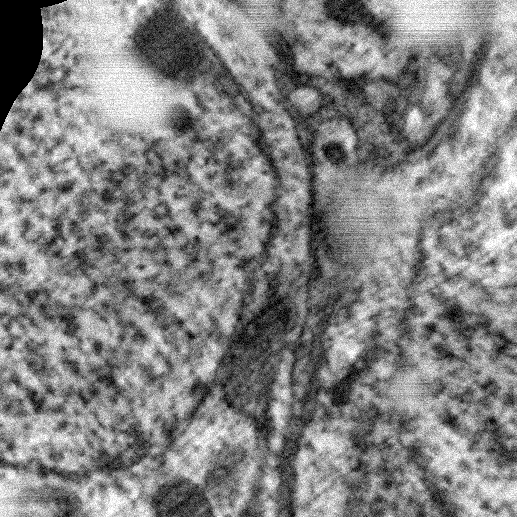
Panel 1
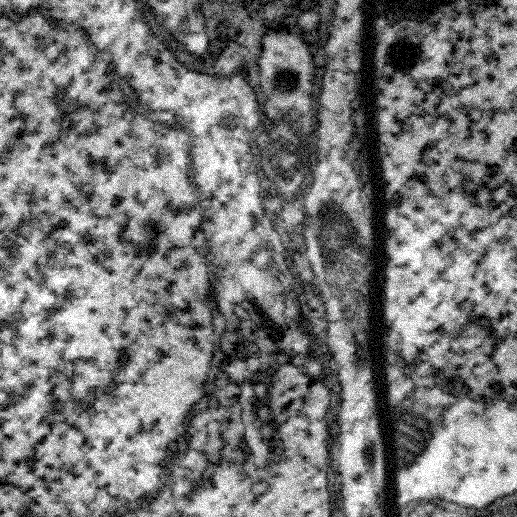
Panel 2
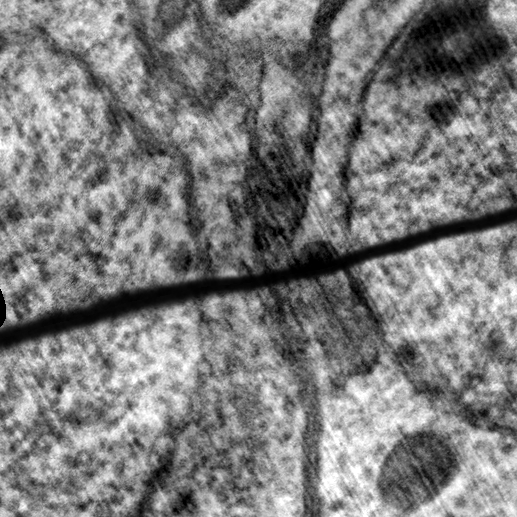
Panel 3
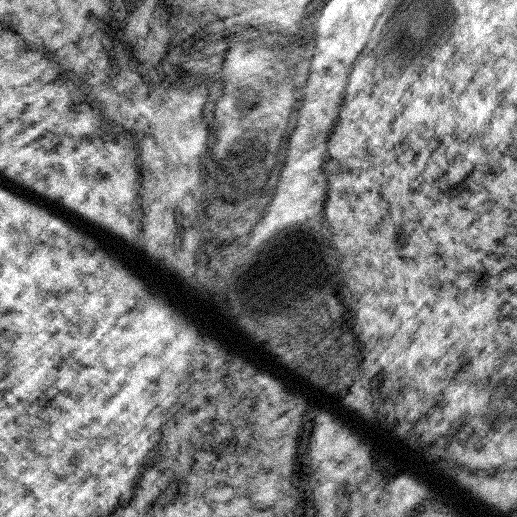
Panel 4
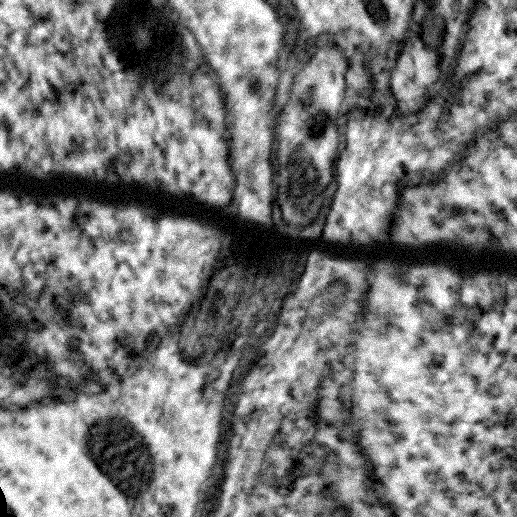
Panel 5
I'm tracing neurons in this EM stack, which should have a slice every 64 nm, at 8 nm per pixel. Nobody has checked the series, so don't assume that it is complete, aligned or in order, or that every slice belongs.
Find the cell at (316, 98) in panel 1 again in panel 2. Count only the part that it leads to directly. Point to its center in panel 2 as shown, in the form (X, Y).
(308, 22)

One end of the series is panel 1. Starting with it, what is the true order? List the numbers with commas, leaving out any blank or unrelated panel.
1, 2, 3, 4, 5

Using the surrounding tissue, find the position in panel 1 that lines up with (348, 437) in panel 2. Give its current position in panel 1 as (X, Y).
(271, 504)

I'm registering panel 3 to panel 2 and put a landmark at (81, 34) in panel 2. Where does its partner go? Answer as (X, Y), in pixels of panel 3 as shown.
(82, 69)

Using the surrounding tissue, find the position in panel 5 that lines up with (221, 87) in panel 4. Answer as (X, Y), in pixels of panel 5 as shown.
(339, 118)

